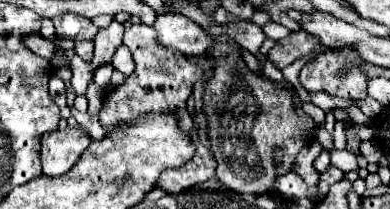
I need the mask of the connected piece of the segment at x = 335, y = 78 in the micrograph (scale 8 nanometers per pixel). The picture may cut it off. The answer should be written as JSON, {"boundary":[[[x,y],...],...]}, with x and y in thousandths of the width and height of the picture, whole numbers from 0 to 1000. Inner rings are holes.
{"boundary":[[[874,225],[874,234],[833,234],[833,254],[818,254],[808,282],[797,282],[767,359],[772,407],[787,435],[833,435],[859,464],[885,474],[936,474],[941,455],[941,349],[936,349],[936,292],[921,263],[915,225]]]}

